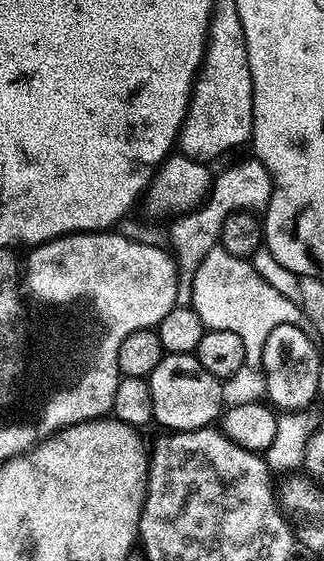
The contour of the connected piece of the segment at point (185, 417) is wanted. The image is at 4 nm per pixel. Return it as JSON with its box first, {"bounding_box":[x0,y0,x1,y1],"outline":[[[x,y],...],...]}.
{"bounding_box":[147,354,225,432],"outline":[[[165,354],[164,358],[158,361],[147,381],[154,405],[152,418],[157,424],[160,422],[169,432],[193,431],[199,427],[215,424],[221,418],[222,408],[225,406],[225,384],[215,379],[206,369],[202,369],[195,354]]]}

